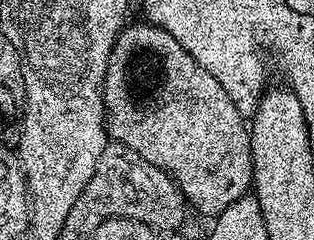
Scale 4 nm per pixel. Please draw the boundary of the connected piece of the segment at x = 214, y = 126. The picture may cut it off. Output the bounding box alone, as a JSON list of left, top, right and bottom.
[104,23,255,215]

